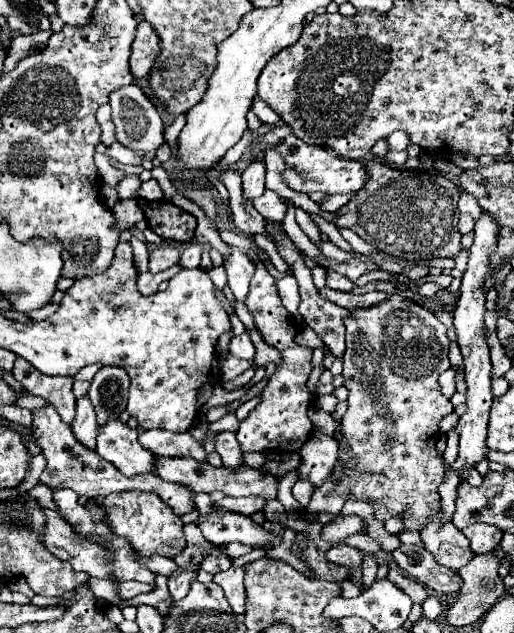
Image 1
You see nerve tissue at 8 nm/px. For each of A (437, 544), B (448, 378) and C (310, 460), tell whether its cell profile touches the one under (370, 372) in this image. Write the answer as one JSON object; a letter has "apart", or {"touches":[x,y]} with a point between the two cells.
{"A":{"touches":[430,518]},"B":{"touches":[438,386]},"C":{"touches":[325,481]}}

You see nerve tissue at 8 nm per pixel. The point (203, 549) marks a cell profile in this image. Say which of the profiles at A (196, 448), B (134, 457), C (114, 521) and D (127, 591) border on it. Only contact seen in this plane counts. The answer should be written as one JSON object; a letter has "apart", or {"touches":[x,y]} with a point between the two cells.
{"A":"apart","B":"apart","C":{"touches":[183,538]},"D":"apart"}

